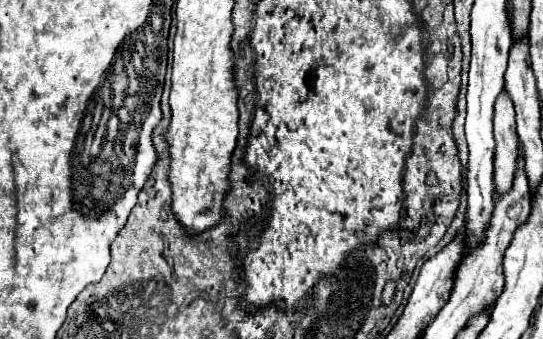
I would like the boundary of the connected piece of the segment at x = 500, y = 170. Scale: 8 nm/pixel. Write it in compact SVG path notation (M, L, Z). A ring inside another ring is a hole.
M503 89L495 99L495 185L499 193L511 189L515 175L515 159L519 155L519 139L515 139L515 111L511 97Z

